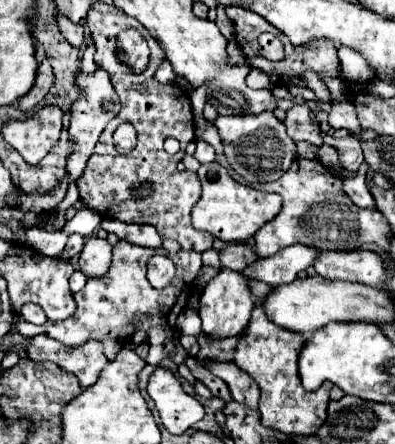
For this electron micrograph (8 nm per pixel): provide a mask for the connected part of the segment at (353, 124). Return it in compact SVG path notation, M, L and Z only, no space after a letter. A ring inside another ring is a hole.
M332 98L332 108L328 114L328 124L334 124L334 128L346 128L350 132L354 132L354 136L358 136L360 132L360 122L356 116L356 110L350 102L338 102Z

